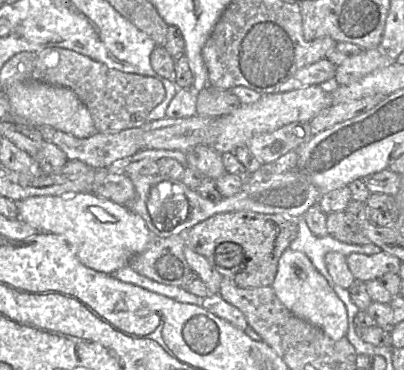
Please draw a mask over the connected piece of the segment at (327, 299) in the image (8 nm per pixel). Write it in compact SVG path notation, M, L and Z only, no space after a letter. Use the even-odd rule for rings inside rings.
M287 248L279 258L277 273L271 287L282 304L295 316L320 328L333 340L346 337L346 306L305 253Z

